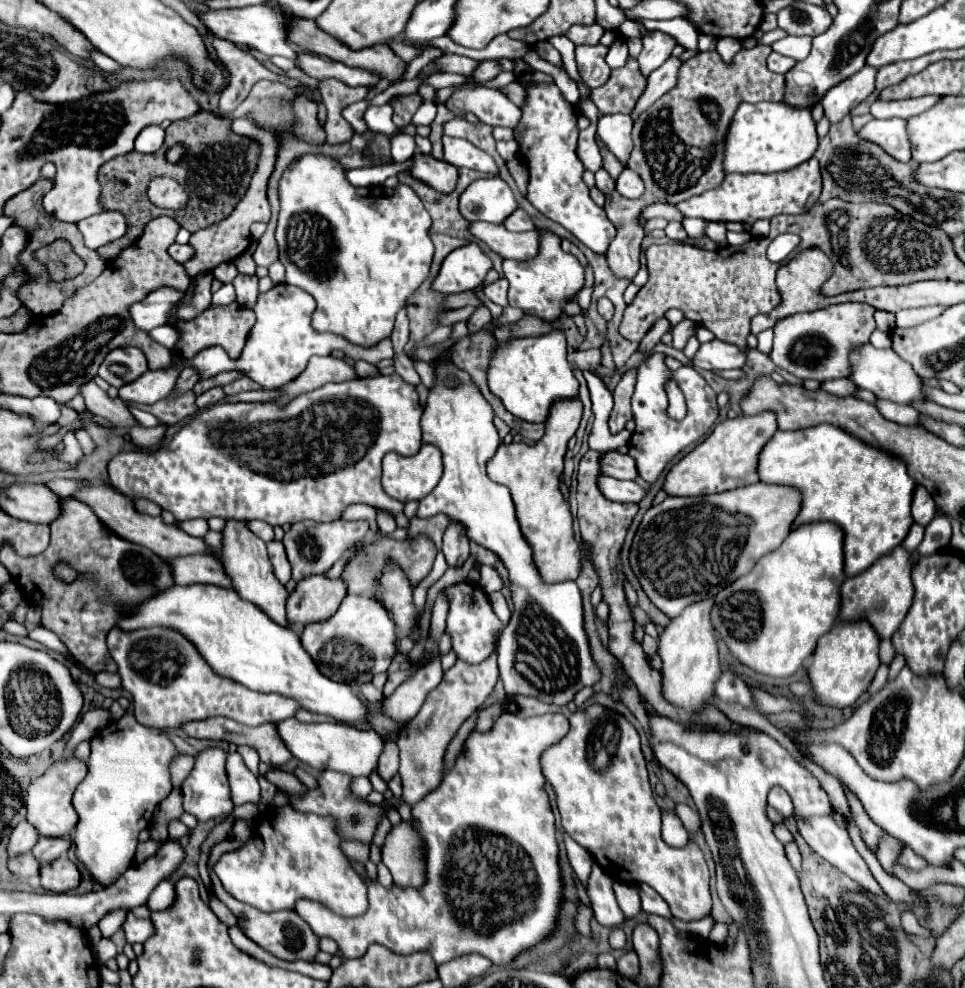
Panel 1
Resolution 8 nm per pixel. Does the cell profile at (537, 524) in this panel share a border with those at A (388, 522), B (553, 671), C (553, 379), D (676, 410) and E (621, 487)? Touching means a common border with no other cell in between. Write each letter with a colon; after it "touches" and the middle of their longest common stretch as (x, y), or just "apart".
A: apart
B: touches (519, 524)
C: touches (554, 401)
D: apart
E: apart

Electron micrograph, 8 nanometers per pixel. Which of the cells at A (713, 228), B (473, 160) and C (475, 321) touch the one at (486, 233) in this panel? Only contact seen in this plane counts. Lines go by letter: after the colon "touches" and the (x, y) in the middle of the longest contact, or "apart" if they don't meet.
A: apart
B: apart
C: apart

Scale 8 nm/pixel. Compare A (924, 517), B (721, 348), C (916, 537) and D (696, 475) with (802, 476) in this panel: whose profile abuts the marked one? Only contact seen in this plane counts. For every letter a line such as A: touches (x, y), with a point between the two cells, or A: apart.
A: touches (910, 504)
B: apart
C: touches (907, 533)
D: touches (759, 454)

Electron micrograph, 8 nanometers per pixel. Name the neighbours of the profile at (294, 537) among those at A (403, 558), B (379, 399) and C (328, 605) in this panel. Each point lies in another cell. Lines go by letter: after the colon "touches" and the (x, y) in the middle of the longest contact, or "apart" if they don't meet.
A: touches (354, 545)
B: touches (314, 520)
C: touches (309, 576)

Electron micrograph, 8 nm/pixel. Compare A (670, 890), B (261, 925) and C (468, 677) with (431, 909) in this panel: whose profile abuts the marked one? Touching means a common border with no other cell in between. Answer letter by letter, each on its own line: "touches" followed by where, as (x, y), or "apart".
A: touches (551, 744)
B: touches (307, 923)
C: touches (429, 792)

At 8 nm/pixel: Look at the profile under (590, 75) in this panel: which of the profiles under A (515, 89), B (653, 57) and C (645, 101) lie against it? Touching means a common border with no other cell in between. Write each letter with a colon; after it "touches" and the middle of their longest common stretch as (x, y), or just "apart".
A: apart
B: apart
C: apart

